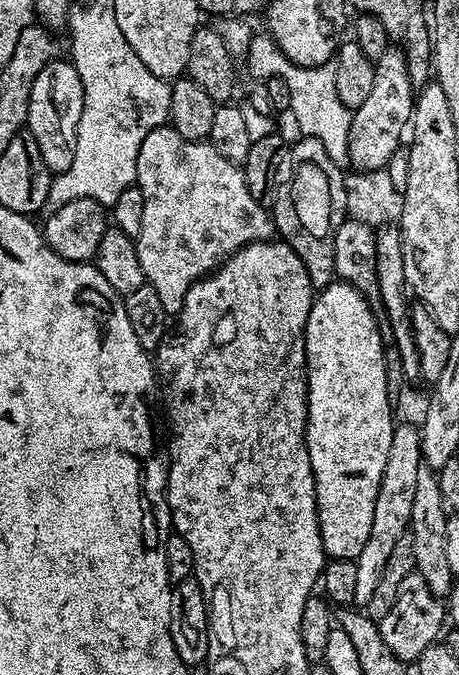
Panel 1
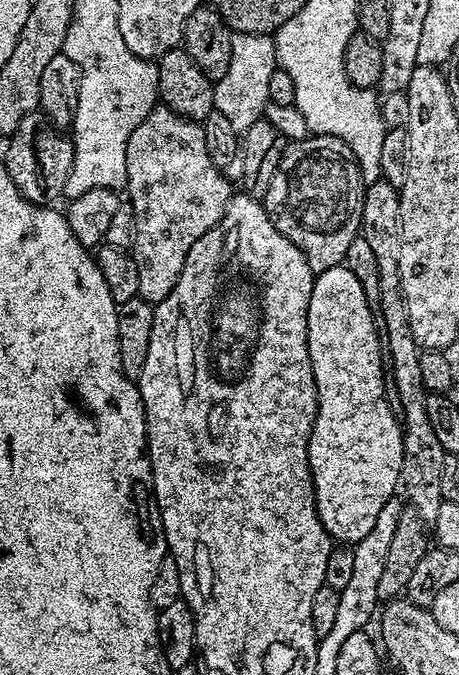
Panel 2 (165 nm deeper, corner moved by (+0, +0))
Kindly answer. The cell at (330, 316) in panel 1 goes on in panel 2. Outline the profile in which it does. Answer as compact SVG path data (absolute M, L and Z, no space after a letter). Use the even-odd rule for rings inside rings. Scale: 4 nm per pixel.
M343 266L319 273L312 282L310 306L308 307L308 353L310 354L312 373L316 383L316 421L312 427L312 437L308 443L308 461L312 471L312 485L316 491L318 518L324 529L327 530L329 537L344 546L354 546L362 538L366 538L366 534L370 534L374 522L378 519L379 512L382 511L382 506L388 500L393 499L397 495L396 490L398 491L401 487L403 434L401 421L390 410L390 406L384 397L386 364L384 360L383 362L380 361L380 350L382 354L382 336L378 331L378 320L366 302L366 294L362 294L362 282L358 282L358 278L354 278L354 274L350 274L350 270Z

